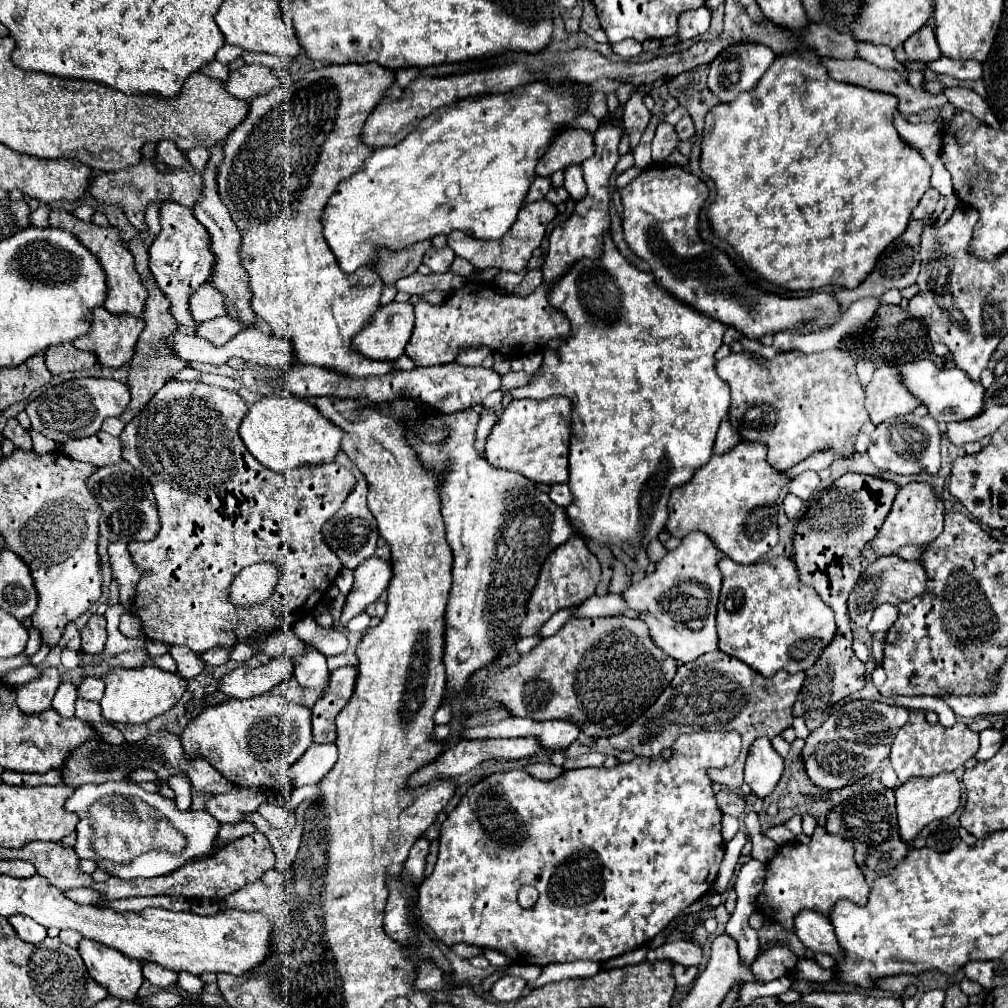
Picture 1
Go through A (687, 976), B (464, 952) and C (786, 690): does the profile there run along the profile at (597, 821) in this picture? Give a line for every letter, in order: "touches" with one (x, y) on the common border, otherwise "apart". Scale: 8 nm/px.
A: apart
B: touches (468, 944)
C: touches (714, 730)

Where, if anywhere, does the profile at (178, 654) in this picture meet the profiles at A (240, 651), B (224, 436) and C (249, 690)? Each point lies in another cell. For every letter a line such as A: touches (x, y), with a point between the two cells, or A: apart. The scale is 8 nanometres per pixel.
A: apart
B: touches (186, 648)
C: apart

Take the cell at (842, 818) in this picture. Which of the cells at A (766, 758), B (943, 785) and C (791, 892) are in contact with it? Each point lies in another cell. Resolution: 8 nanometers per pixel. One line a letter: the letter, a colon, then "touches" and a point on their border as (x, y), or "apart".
A: apart
B: touches (897, 820)
C: touches (854, 852)

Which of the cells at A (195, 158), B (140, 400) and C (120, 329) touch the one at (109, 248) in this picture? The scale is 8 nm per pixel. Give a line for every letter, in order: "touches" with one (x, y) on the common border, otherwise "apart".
A: apart
B: touches (139, 277)
C: touches (121, 315)

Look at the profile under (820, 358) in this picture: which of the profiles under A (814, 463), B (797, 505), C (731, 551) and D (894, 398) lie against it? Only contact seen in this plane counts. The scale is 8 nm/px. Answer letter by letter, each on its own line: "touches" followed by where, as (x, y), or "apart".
A: touches (814, 453)
B: apart
C: touches (766, 453)
D: touches (864, 405)

